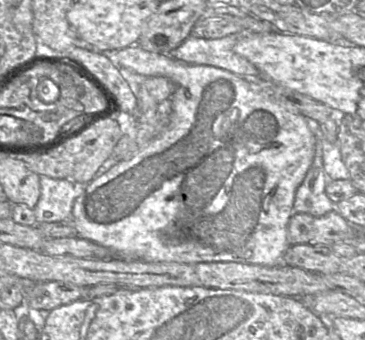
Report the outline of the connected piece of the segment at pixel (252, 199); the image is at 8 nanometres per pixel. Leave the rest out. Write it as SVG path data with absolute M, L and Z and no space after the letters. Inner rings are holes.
M131 45L127 48L121 49L113 54L113 60L119 67L129 69L137 74L143 75L147 78L149 77L166 77L168 78L175 86L172 96L169 98L172 101L172 112L168 118L166 128L161 132L159 136L150 141L145 147L139 150L131 159L121 162L110 162L92 181L90 181L85 186L79 186L79 195L76 198L73 209L72 209L72 219L74 221L77 237L92 241L96 244L99 244L103 247L108 248L114 255L113 259L122 259L124 261L143 261L143 262L176 262L184 264L193 264L193 263L202 263L202 262L238 262L251 265L261 265L268 267L275 267L284 264L284 255L289 248L290 244L288 241L288 224L293 216L293 205L295 199L295 193L299 185L302 183L305 178L309 168L312 165L314 155L315 155L315 146L317 139L322 140L322 136L319 130L319 123L311 123L307 118L301 114L295 112L294 110L289 110L283 105L266 98L258 91L255 91L251 88L249 82L229 71L205 65L192 65L183 61L176 60L170 55L152 53L144 50L139 45Z

